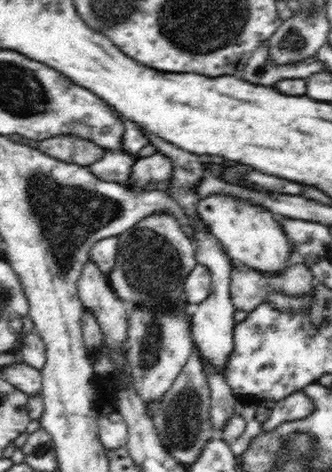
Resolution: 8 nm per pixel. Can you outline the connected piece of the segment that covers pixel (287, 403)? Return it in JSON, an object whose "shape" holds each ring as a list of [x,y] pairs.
{"shape":[[[295,390],[291,395],[286,398],[276,401],[275,406],[271,408],[271,415],[267,422],[261,424],[265,432],[275,430],[281,424],[287,421],[305,419],[305,416],[314,411],[314,403],[305,390]]]}

